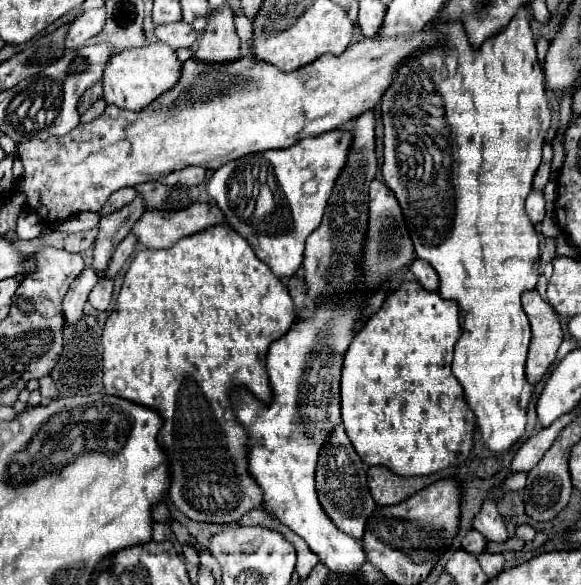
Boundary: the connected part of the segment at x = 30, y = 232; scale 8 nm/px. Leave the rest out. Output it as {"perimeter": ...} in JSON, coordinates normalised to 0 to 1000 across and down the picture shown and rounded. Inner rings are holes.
{"perimeter":[[[36,362],[33,379],[29,379],[29,403],[33,407],[64,407],[74,390],[74,376],[64,376],[53,362]]]}

